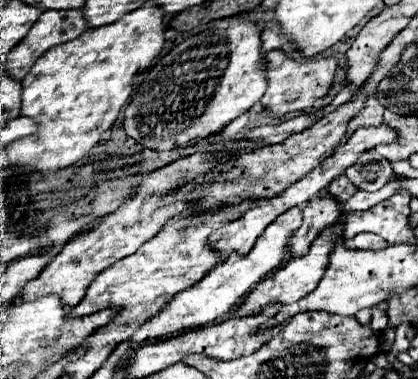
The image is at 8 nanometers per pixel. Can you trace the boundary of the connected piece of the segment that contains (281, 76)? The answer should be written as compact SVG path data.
M270 51L264 55L266 61L266 77L268 77L268 89L264 97L260 99L260 105L266 113L272 117L284 117L290 111L304 111L312 109L314 101L320 97L326 97L328 89L332 87L334 73L338 69L336 59L310 59L310 61L294 61L286 57L282 51Z

